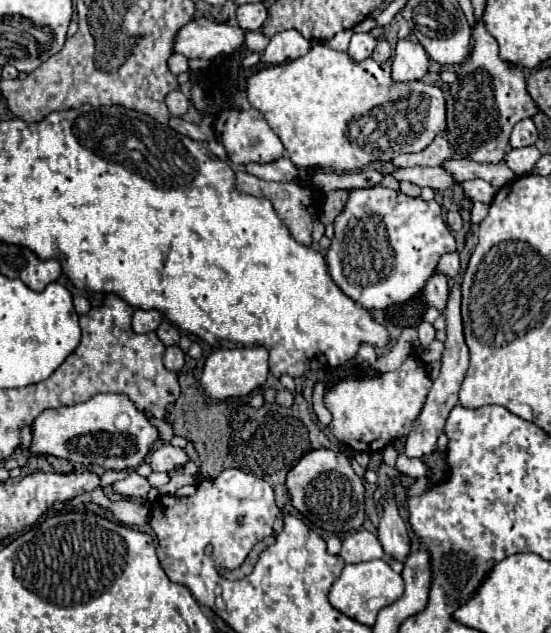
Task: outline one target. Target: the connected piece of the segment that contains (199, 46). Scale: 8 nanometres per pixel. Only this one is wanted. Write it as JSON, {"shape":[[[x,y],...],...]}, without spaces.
{"shape":[[[203,17],[199,21],[191,21],[179,31],[175,39],[175,51],[189,59],[235,55],[243,47],[243,35],[245,31],[241,27],[215,23]]]}

